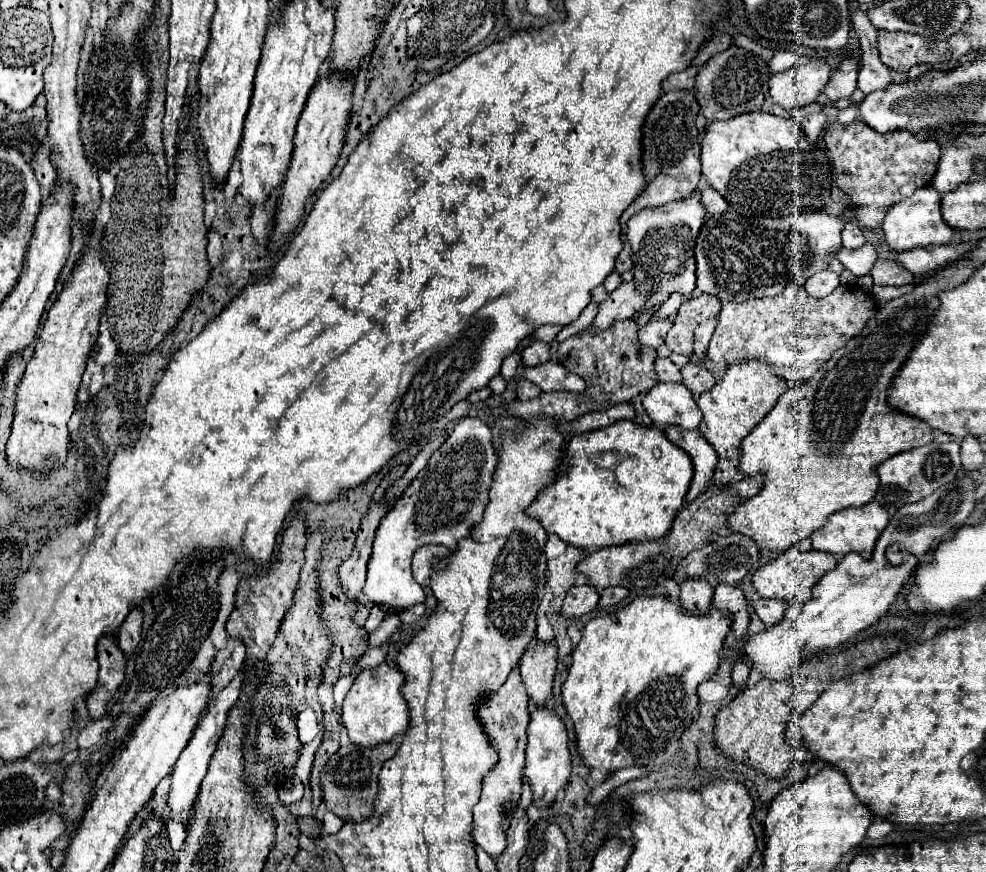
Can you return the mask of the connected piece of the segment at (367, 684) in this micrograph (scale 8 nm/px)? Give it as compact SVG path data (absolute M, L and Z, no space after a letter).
M380 664L376 668L362 670L350 692L344 698L342 706L342 722L348 730L348 738L358 746L376 746L380 742L390 742L394 736L404 734L408 730L408 702L404 702L402 694L404 674L388 664Z

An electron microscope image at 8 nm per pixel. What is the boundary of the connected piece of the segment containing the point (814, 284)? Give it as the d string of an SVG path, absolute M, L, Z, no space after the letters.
M824 270L824 272L818 272L818 274L810 276L810 278L806 280L804 288L806 288L806 292L808 292L812 298L824 298L824 296L828 296L838 284L840 284L838 274Z

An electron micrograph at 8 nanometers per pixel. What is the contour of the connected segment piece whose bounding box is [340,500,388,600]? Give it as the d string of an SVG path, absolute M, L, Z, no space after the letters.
M378 500L370 512L362 518L362 528L358 532L358 540L356 546L350 554L350 558L346 562L340 564L340 584L344 588L344 594L350 600L358 600L362 598L362 586L364 586L364 572L366 572L366 564L370 558L370 550L372 550L372 540L374 540L374 532L380 524L380 520L384 518L384 514L388 512L384 500Z

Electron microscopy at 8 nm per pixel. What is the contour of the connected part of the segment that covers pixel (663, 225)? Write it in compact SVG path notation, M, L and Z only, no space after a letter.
M700 190L684 202L670 202L658 208L644 208L628 220L630 256L634 262L634 286L638 294L684 294L696 288L694 246L696 234L704 222L704 206L700 206Z

